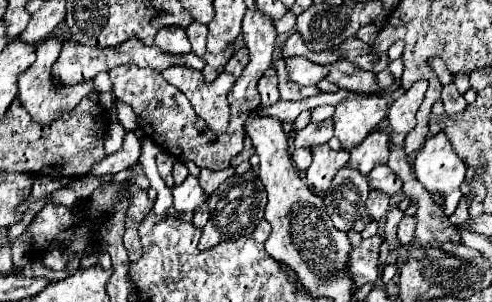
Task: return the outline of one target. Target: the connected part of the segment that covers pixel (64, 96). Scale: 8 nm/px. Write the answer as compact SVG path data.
M55 36L43 40L43 42L39 42L39 44L37 44L37 50L35 50L37 60L33 62L33 66L31 66L27 72L23 72L23 74L19 76L19 82L17 82L17 84L19 84L21 104L23 104L23 108L29 110L29 114L31 114L37 122L51 122L51 120L59 118L61 114L73 110L73 108L75 108L85 96L89 96L91 92L99 92L93 80L83 82L83 84L75 84L75 86L61 86L61 84L57 84L57 82L53 80L53 76L51 76L51 66L57 62L61 48L63 48L63 40L57 40Z

